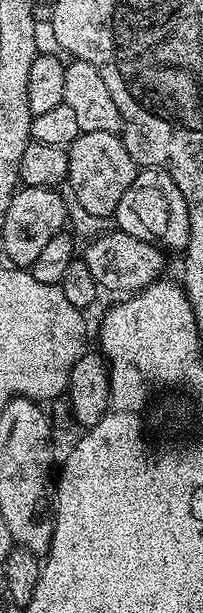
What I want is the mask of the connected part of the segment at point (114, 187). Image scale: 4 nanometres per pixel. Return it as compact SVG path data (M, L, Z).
M106 131L80 133L73 139L68 150L67 184L77 195L77 199L92 215L111 218L115 214L126 187L134 183L138 166L136 160L126 151L123 140L117 134Z

